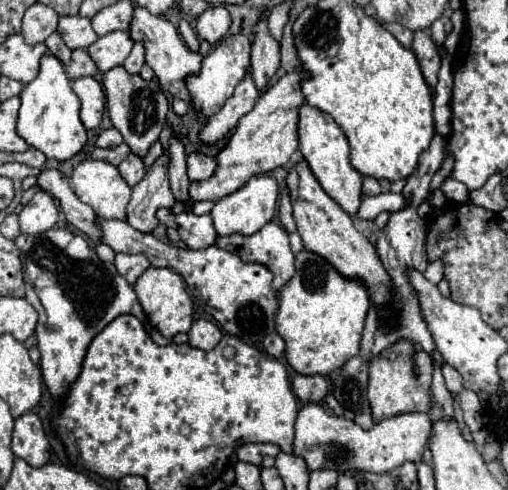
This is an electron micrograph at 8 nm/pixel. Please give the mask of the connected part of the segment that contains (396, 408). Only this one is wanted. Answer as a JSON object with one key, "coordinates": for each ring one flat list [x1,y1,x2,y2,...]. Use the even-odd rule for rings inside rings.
{"coordinates":[[398,340,394,346,382,350,368,364,368,402,372,410,374,422,412,414,412,412,428,412,430,406,430,382,432,382,432,360,424,350,416,350,410,340]]}

